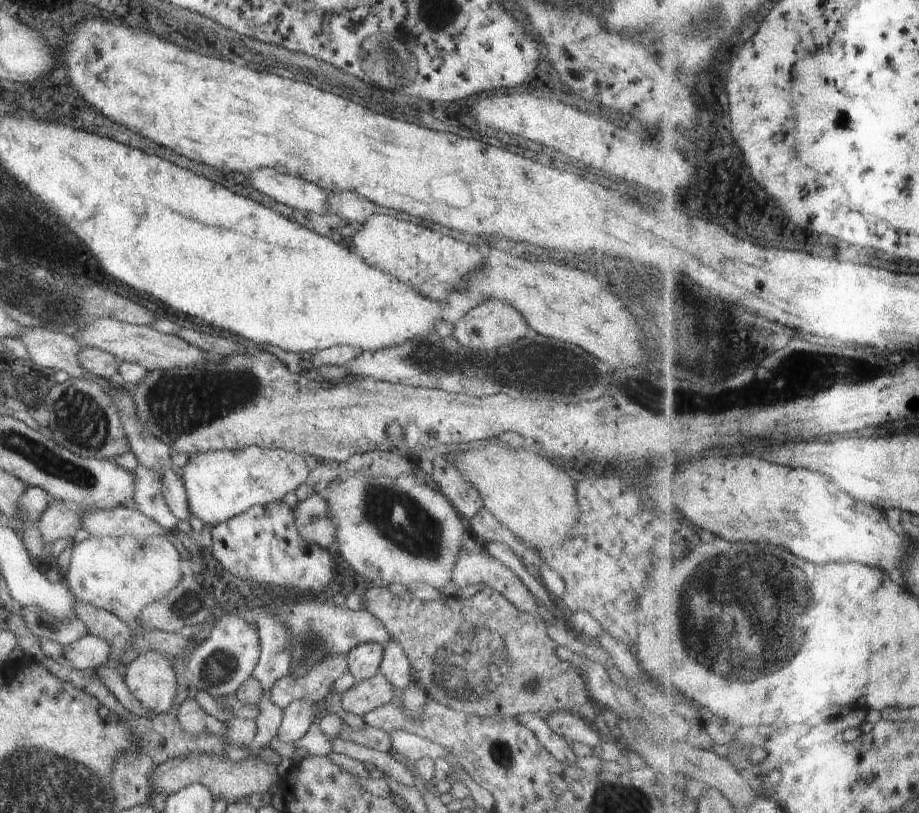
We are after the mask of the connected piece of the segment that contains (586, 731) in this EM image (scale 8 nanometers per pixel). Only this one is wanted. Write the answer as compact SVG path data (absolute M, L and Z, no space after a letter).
M556 711L546 716L548 726L567 741L582 742L594 747L604 743L594 725L590 725L583 717L571 711Z

